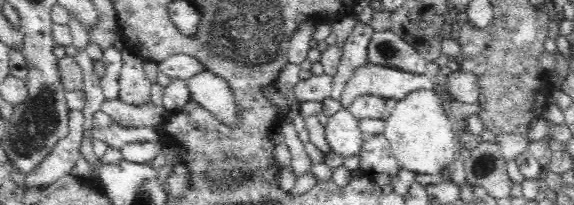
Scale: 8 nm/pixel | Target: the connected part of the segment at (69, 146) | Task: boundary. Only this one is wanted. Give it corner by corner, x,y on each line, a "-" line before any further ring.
71,110
69,112
69,128
71,133
68,134
66,139
62,139
54,150
45,157
44,160
34,167
30,174
27,175
27,188
46,188
64,175
77,173
76,163
81,157
81,144
83,141
83,132
85,131
86,117
80,110

